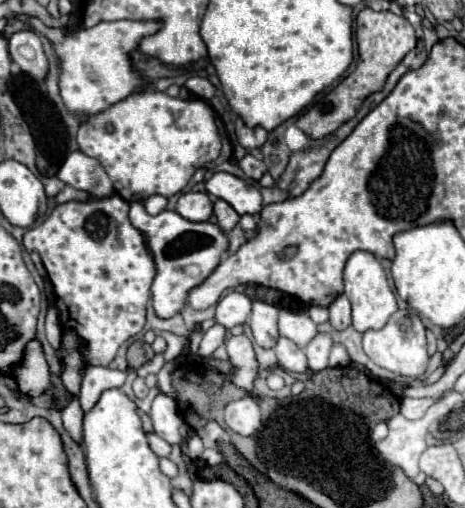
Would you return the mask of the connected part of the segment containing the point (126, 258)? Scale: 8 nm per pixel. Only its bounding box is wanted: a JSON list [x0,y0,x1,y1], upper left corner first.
[23,194,155,366]

